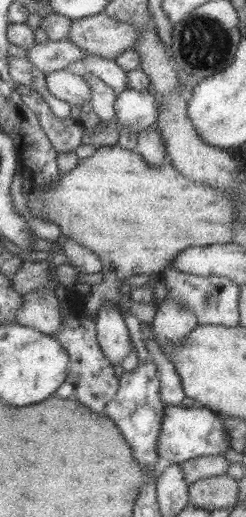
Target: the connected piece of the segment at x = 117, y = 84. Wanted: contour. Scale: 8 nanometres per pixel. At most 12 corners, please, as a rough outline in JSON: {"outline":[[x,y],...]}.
{"outline":[[86,55],[65,70],[93,74],[116,94],[126,89],[125,70],[113,60]]}

